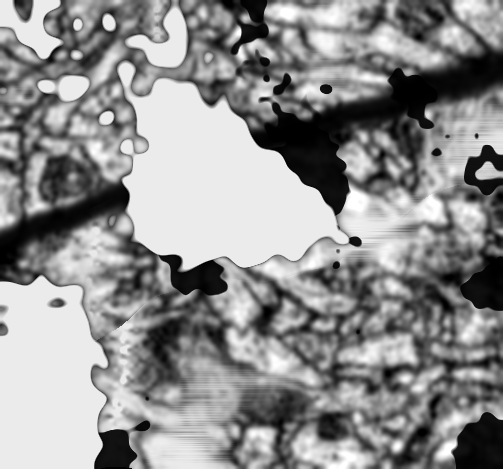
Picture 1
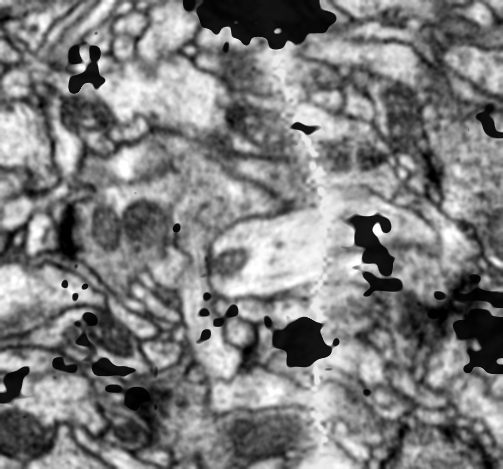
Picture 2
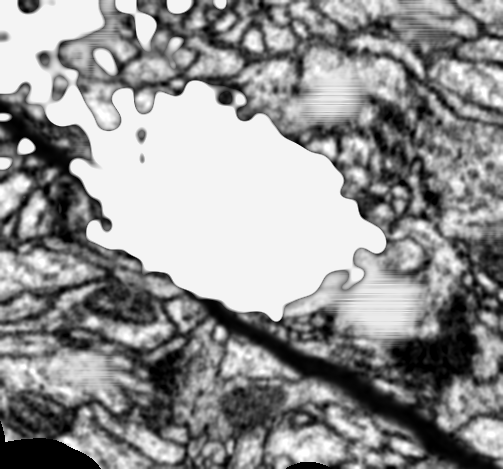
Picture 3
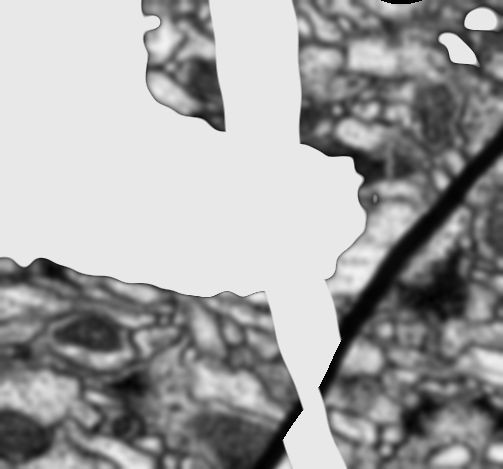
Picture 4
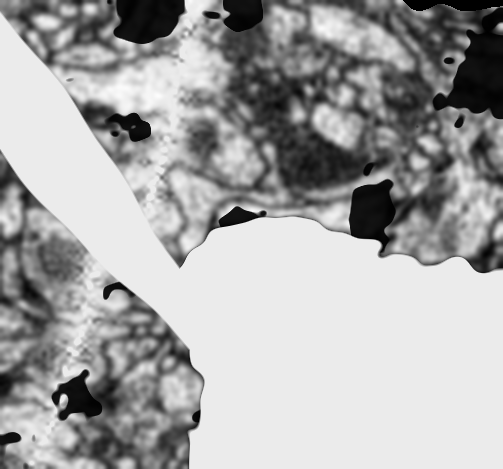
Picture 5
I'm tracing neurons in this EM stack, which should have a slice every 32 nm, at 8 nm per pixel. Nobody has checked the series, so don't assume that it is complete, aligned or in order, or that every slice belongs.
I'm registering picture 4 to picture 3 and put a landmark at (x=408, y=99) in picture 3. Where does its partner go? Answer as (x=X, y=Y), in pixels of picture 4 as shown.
(x=456, y=85)

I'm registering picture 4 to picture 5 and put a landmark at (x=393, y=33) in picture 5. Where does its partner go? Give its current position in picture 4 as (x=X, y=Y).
(x=428, y=42)

